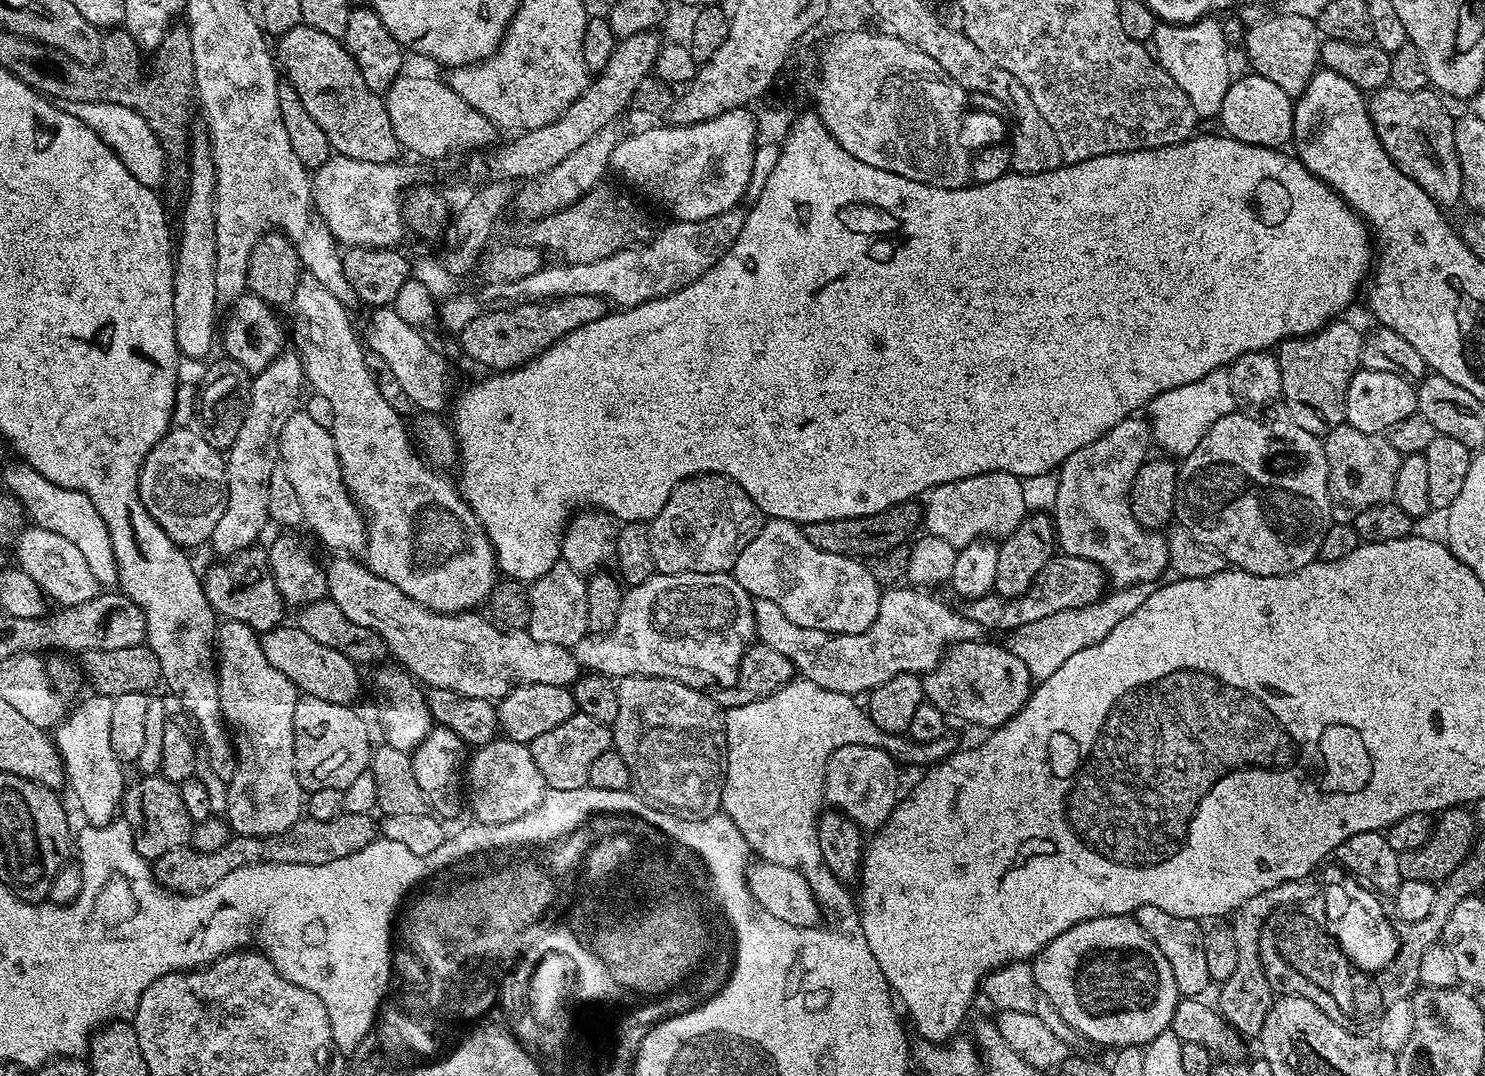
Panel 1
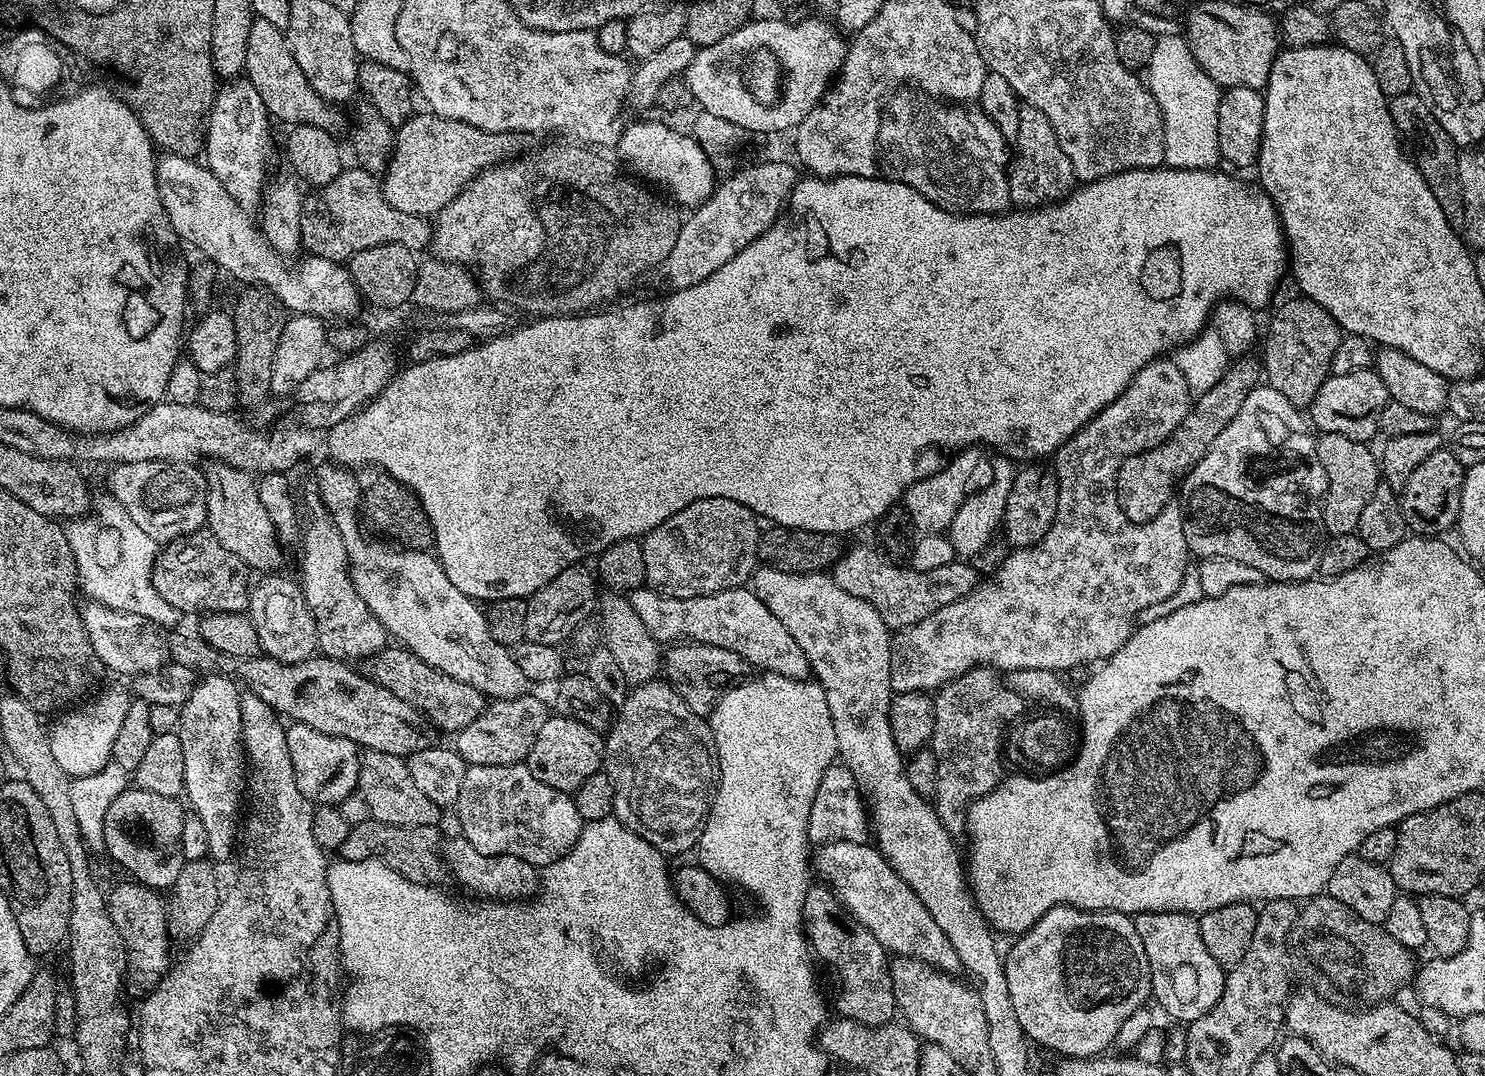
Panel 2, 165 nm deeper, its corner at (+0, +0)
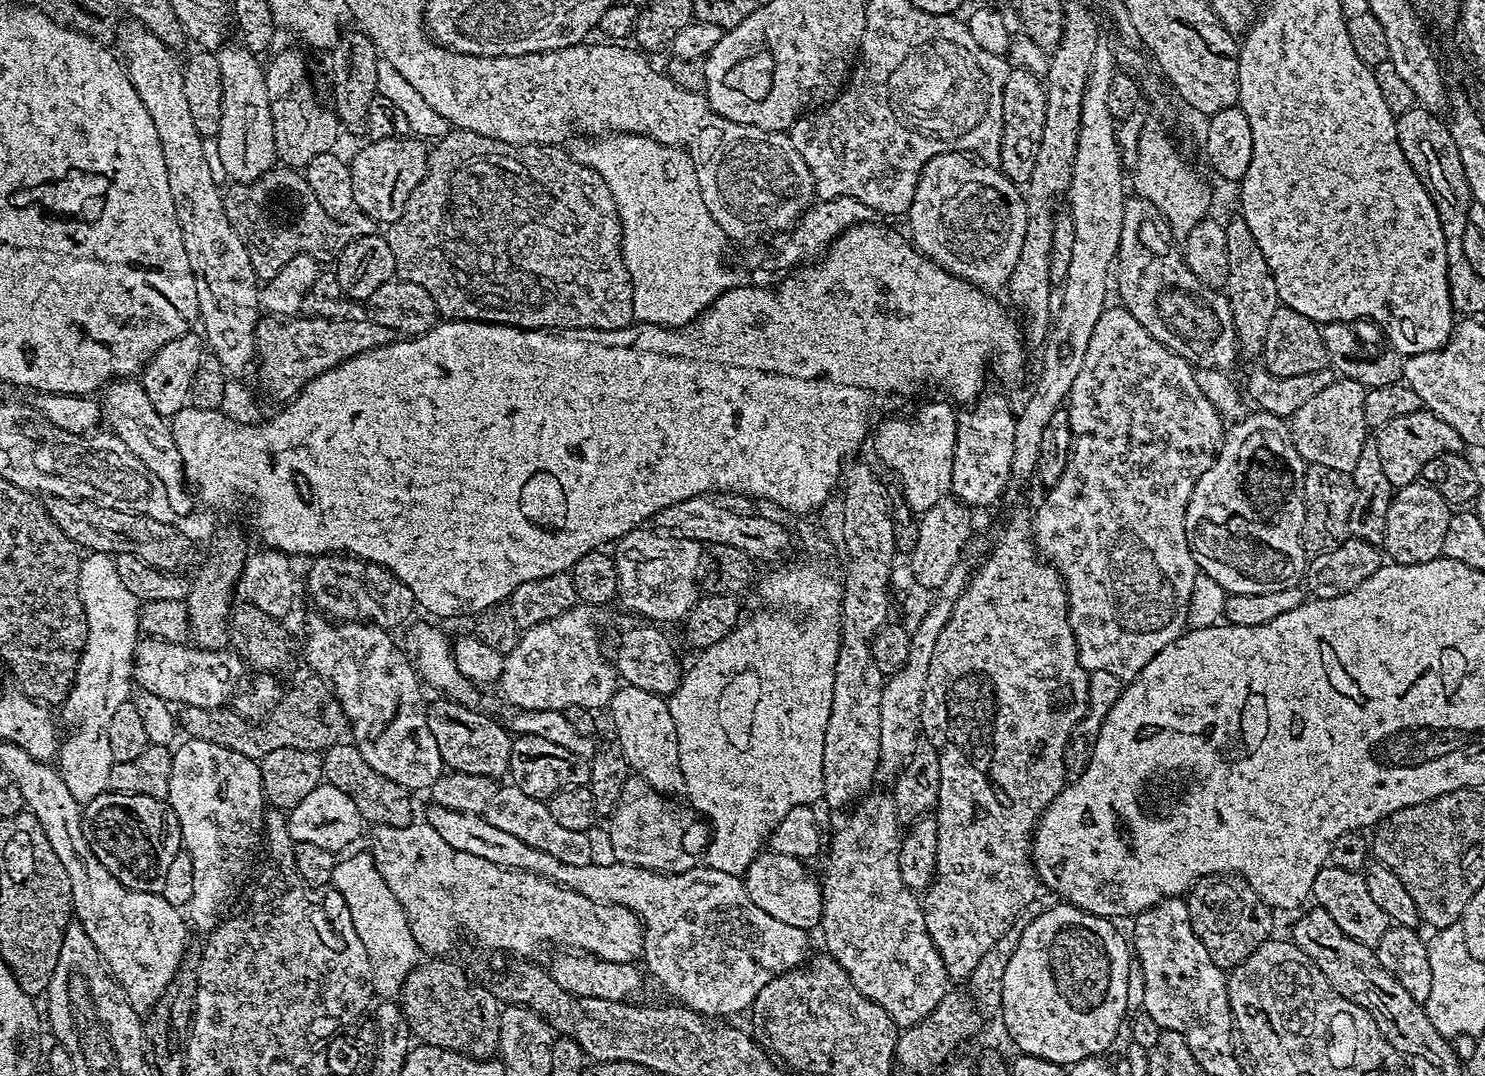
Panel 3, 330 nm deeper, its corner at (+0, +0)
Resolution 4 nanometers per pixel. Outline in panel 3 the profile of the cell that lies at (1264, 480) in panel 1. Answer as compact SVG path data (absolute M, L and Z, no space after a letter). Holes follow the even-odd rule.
M1256 410L1253 416L1245 418L1241 424L1236 424L1227 429L1223 440L1220 442L1220 451L1217 452L1212 465L1198 478L1194 490L1190 494L1190 502L1186 506L1186 530L1188 531L1188 543L1191 544L1193 553L1197 557L1205 556L1208 560L1217 560L1252 580L1276 580L1272 582L1292 582L1295 576L1303 577L1306 572L1306 549L1304 547L1304 470L1305 462L1298 454L1290 435L1290 428L1279 416L1272 416L1271 413Z

